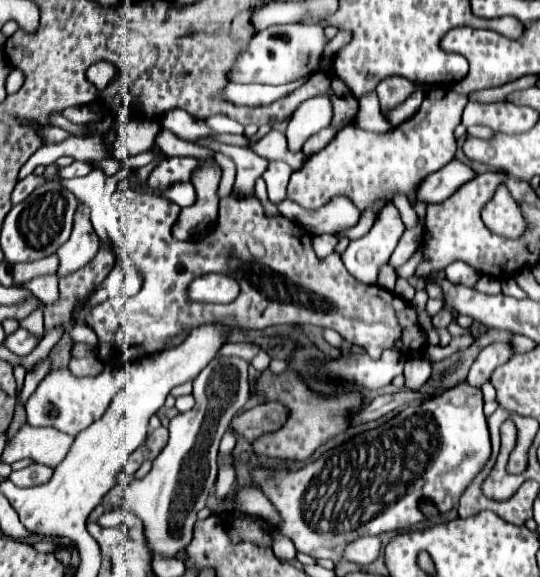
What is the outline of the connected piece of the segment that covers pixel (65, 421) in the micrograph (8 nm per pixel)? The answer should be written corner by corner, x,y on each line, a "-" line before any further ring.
67,368
55,370
49,376
41,380
33,396
27,400
27,422
31,426
51,426
57,428
69,436
77,436
81,430
85,430
91,422
99,420
103,412
109,408
113,396
123,388
127,382
127,372
123,368
105,368
99,376
93,378
77,378

